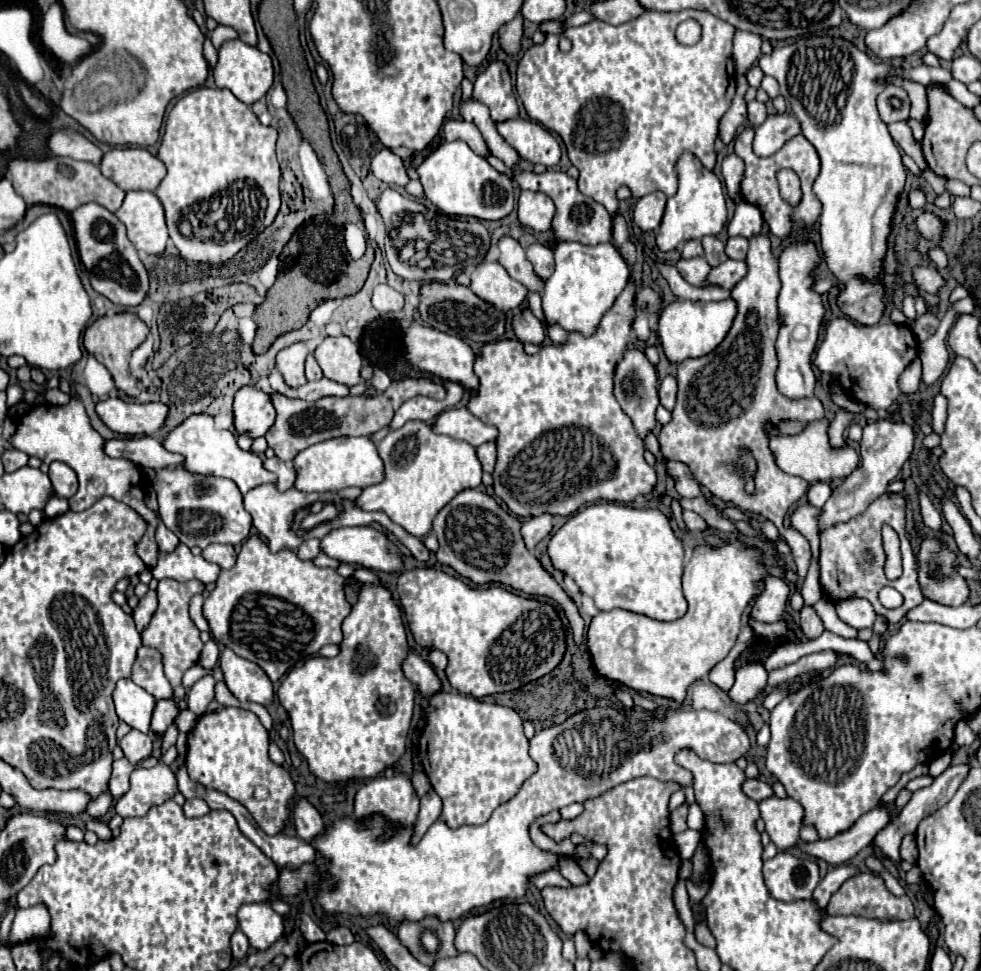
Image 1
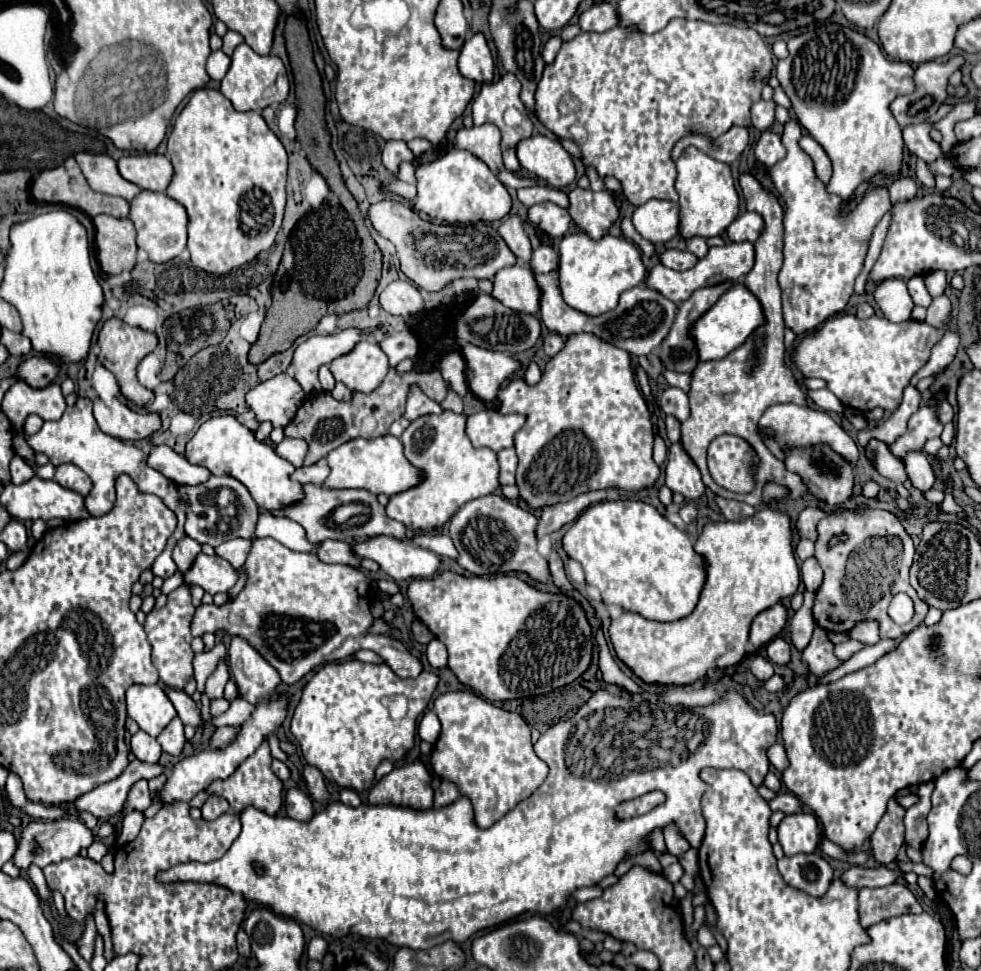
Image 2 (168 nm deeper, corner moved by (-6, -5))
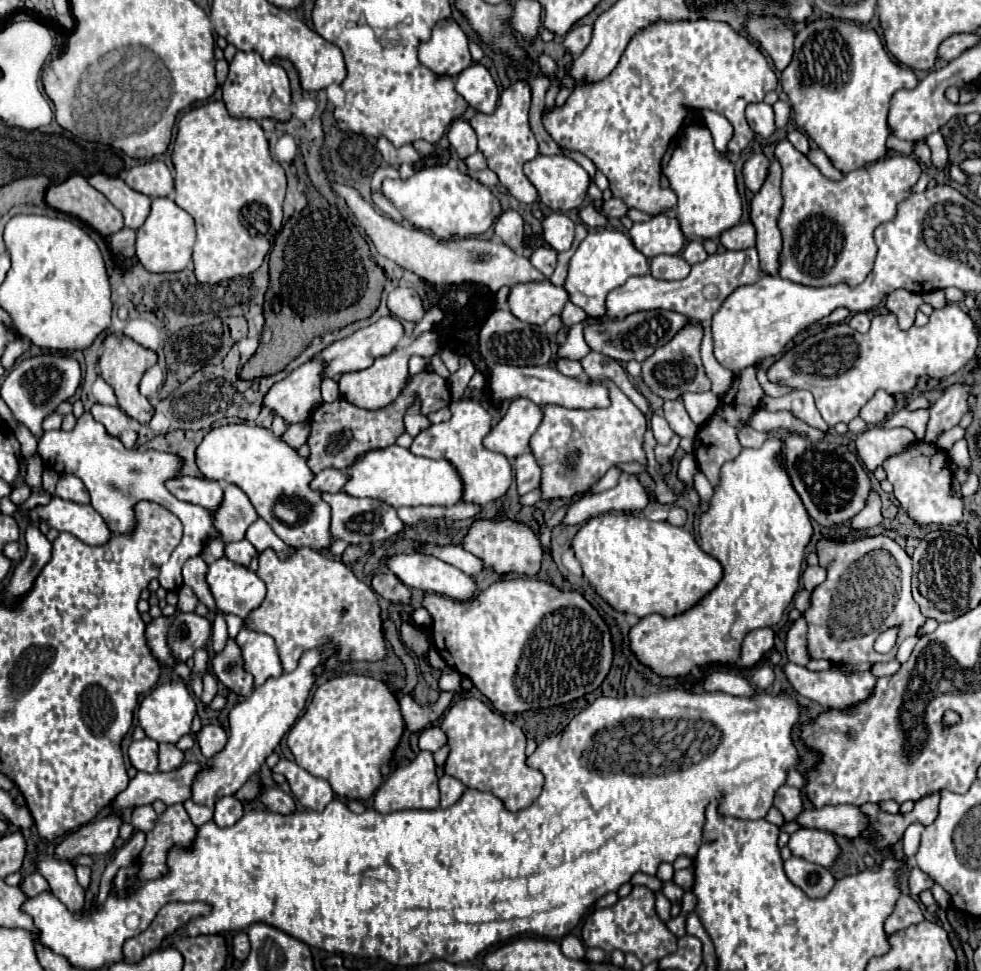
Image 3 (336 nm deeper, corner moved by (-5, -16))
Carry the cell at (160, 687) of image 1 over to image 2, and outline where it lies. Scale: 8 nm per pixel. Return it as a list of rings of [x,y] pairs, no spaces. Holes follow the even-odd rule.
[[[166,687],[168,691],[168,697],[170,701],[174,703],[176,711],[178,711],[178,717],[182,719],[184,725],[192,725],[192,727],[200,727],[200,725],[208,725],[208,721],[202,721],[202,713],[200,713],[200,707],[182,691],[176,691],[176,689],[170,689]]]

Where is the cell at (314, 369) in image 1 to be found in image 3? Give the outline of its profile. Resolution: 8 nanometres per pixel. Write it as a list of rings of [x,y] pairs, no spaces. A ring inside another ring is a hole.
[[[323,380],[323,384],[321,384],[321,396],[323,396],[323,402],[333,402],[333,400],[337,400],[341,394],[339,394],[339,388],[337,388],[337,382],[333,382],[333,380]]]

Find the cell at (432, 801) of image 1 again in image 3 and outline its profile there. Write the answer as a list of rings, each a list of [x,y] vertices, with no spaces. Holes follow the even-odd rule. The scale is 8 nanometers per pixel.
[[[445,774],[439,780],[439,790],[441,790],[441,808],[449,808],[449,806],[453,806],[463,796],[465,786],[457,778]]]

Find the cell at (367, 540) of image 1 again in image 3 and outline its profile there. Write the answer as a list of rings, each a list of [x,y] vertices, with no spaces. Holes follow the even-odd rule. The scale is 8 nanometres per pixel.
[[[419,552],[413,554],[393,554],[385,560],[385,566],[409,588],[417,588],[423,592],[435,592],[435,594],[443,594],[449,596],[453,600],[469,600],[475,594],[475,582],[463,574],[459,568],[435,558],[435,556],[423,556]]]

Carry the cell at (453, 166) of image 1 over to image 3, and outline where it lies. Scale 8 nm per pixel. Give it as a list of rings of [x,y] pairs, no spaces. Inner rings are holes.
[[[457,158],[452,159],[447,164],[423,168],[405,182],[399,178],[383,182],[383,194],[403,212],[405,220],[443,240],[483,234],[503,212],[499,198],[487,186],[461,172],[457,167]]]

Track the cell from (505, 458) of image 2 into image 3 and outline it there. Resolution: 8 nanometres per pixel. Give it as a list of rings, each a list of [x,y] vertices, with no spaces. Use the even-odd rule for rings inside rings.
[[[525,452],[513,460],[513,478],[517,484],[517,494],[523,496],[539,486],[541,470],[531,452]]]

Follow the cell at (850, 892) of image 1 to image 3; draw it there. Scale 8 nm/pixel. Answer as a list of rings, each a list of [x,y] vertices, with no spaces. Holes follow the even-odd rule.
[[[903,894],[897,900],[891,916],[887,916],[883,928],[885,928],[887,934],[895,934],[895,932],[899,932],[899,930],[903,930],[911,924],[919,924],[919,922],[923,922],[923,912],[921,912],[919,904],[911,896]]]

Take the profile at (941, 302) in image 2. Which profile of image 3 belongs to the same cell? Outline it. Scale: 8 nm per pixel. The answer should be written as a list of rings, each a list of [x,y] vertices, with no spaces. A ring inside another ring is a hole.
[[[931,290],[931,292],[927,292],[927,294],[923,296],[923,300],[925,300],[927,304],[931,304],[935,310],[937,310],[937,308],[943,308],[943,306],[947,304],[947,300],[945,300],[945,296],[943,296],[941,290]]]

